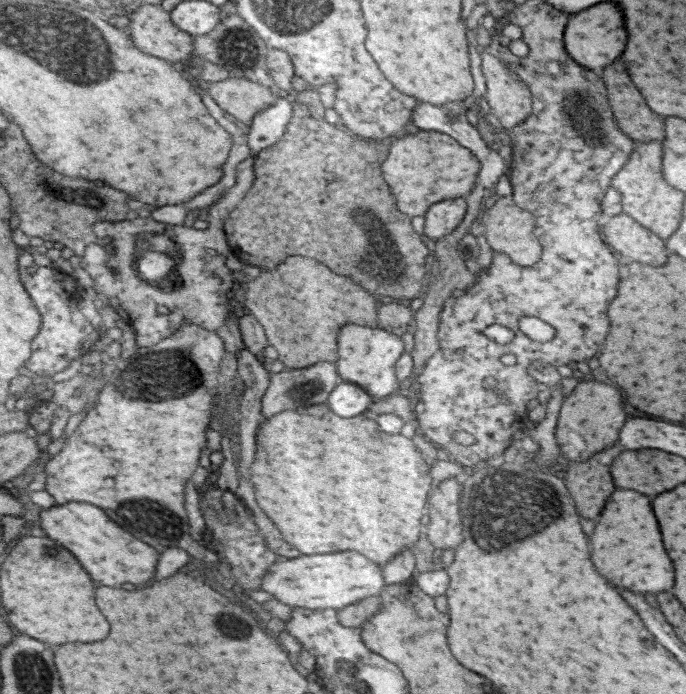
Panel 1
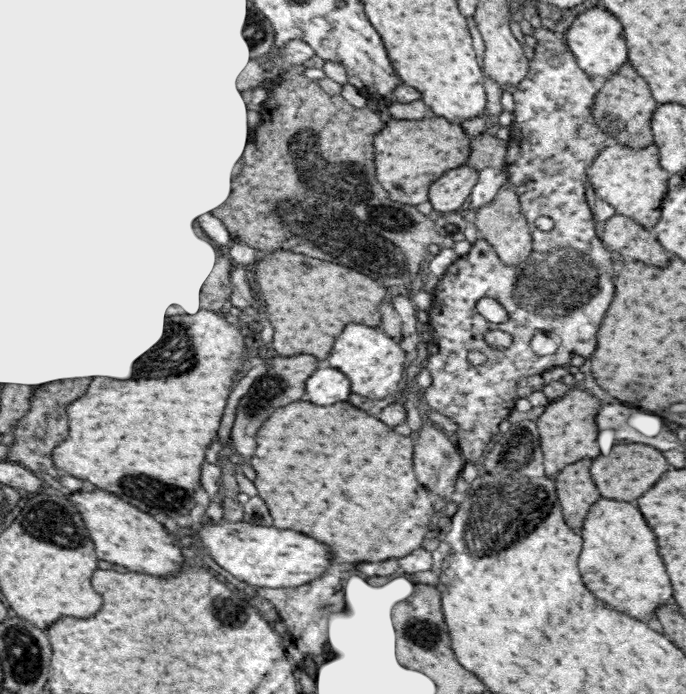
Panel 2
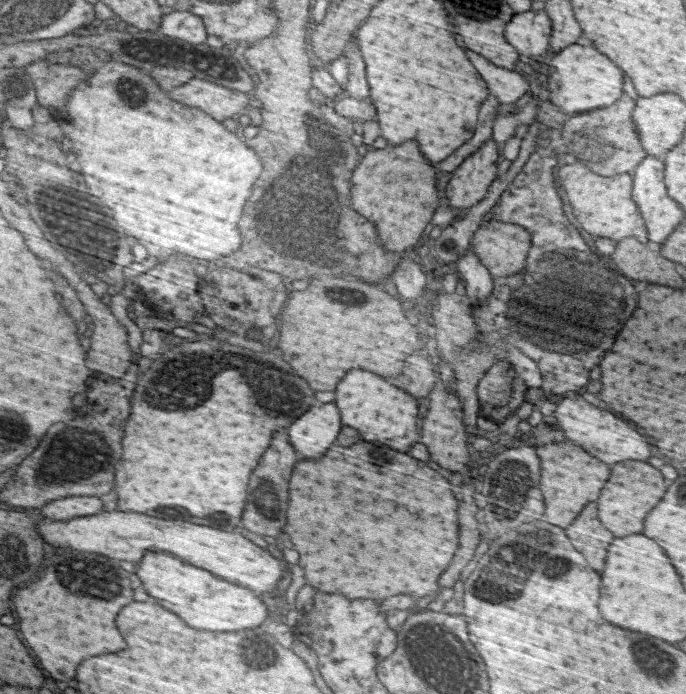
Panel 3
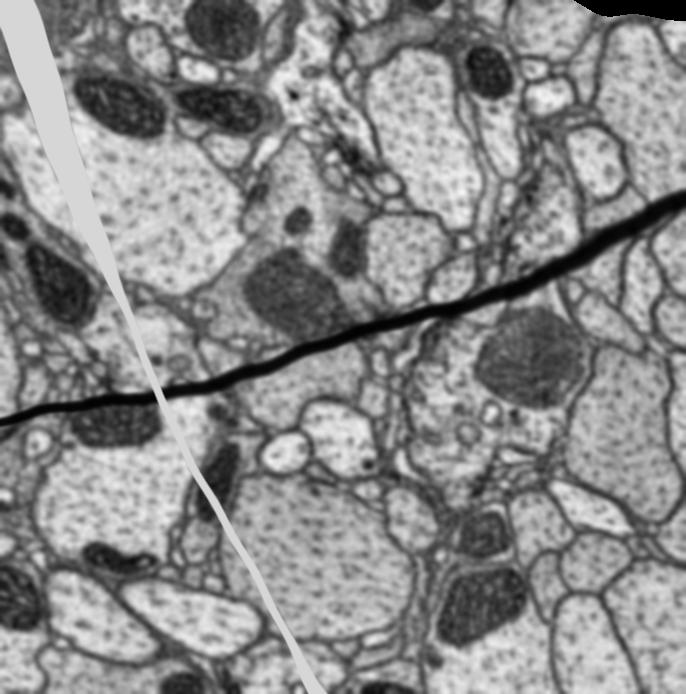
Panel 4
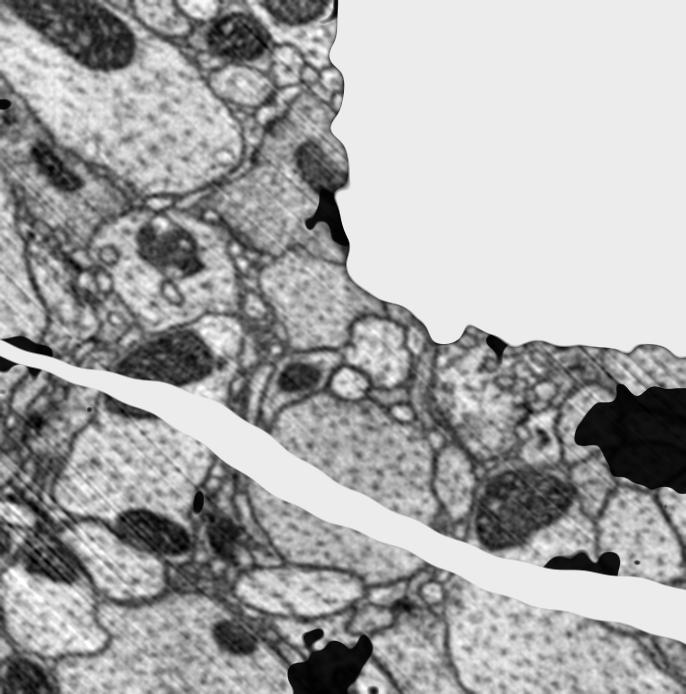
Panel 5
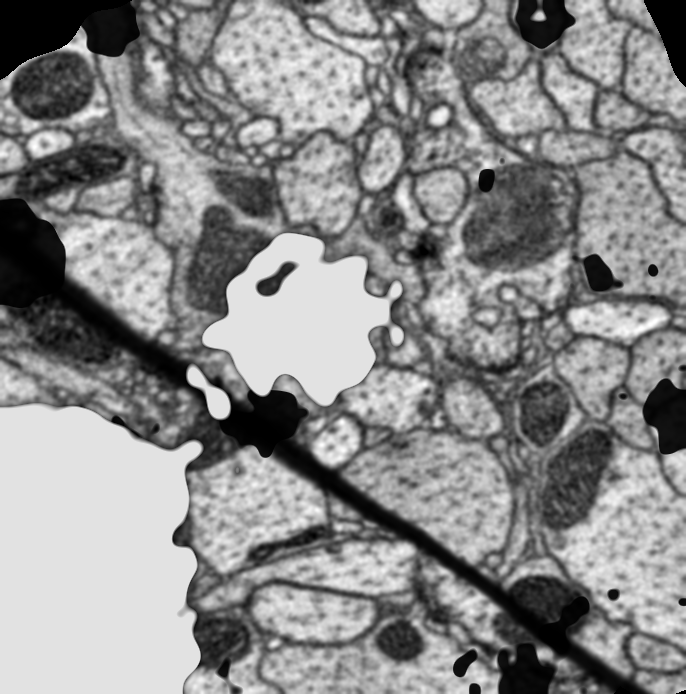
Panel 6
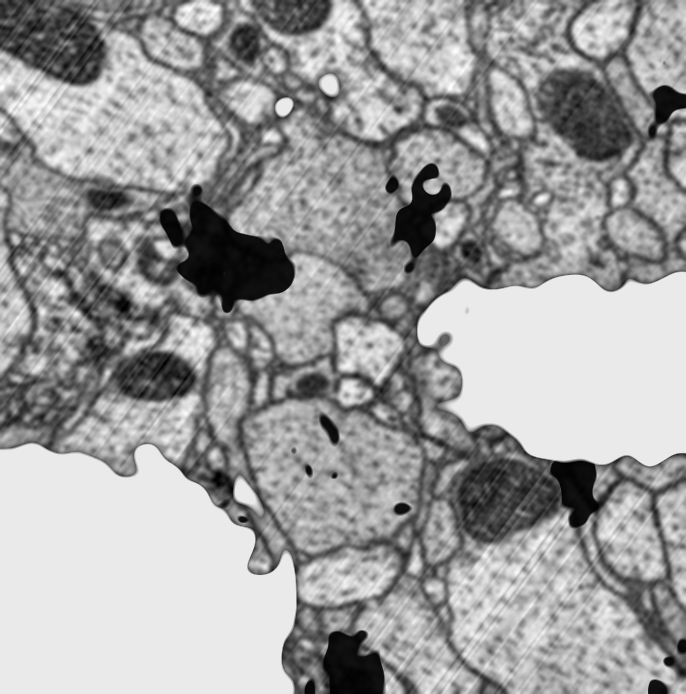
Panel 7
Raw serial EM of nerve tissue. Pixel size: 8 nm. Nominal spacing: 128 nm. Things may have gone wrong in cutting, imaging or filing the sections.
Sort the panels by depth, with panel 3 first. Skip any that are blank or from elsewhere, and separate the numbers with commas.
3, 6, 4, 2, 5, 1, 7

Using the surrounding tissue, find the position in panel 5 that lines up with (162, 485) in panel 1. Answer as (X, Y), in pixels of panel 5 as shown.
(157, 498)

